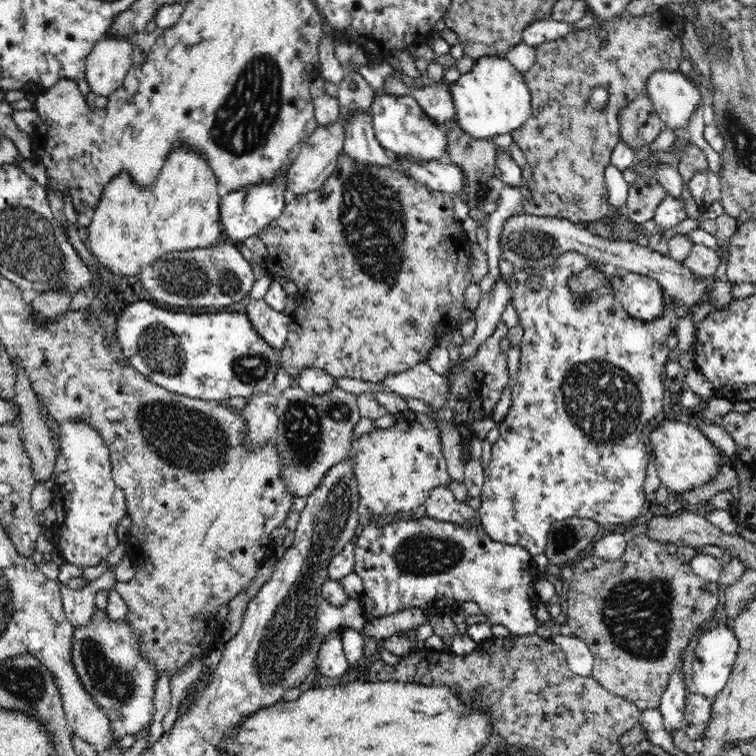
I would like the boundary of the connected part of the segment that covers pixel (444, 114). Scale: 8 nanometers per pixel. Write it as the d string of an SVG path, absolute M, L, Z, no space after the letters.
M442 80L421 89L411 88L409 93L420 105L422 112L426 113L426 116L438 125L442 126L445 122L455 118L452 97L450 97L450 93L448 93L448 89Z

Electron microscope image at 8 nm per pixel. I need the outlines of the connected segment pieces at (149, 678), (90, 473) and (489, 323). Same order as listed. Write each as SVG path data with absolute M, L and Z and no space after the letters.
M96 609L94 620L90 626L75 628L73 648L74 667L76 667L78 677L94 702L104 708L106 715L110 715L110 723L112 723L110 727L114 727L115 740L120 740L128 734L136 735L136 732L142 731L153 722L155 709L152 699L155 694L157 671L154 666L149 666L145 662L145 658L141 655L140 645L138 645L138 637L132 633L132 629L126 621L112 621L104 611Z
M64 421L58 434L60 447L52 474L54 496L49 505L57 516L57 548L65 562L84 569L100 564L118 544L116 526L127 514L126 497L112 480L109 450L92 426Z
M501 276L490 291L483 293L478 308L474 311L474 319L477 324L476 330L474 334L467 339L467 343L460 348L461 358L470 358L470 356L474 354L474 350L477 351L478 346L494 334L496 326L502 321L502 314L511 296L511 290L505 278Z

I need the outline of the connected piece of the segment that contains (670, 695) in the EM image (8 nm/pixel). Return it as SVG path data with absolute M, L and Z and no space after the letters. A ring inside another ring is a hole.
M682 672L672 673L670 684L668 684L666 694L662 696L658 708L666 725L677 726L682 723L684 702L686 702L687 696L684 674Z

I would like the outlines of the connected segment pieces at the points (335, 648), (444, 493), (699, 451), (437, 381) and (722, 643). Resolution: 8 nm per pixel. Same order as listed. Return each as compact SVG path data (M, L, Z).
M340 630L328 634L322 643L320 655L318 655L320 676L328 676L332 681L345 678L351 666L343 652L344 647L341 640L342 633Z
M449 487L433 488L423 505L424 516L440 522L454 523L464 529L471 529L478 519L475 505L466 505L456 499Z
M664 419L651 432L650 438L656 455L661 484L678 495L712 482L718 476L721 466L728 462L725 454L713 442L710 442L708 437L702 434L698 427L689 423Z
M427 361L418 362L404 372L386 374L380 382L401 397L424 400L438 410L448 404L448 381L432 376Z
M720 623L714 629L704 631L694 648L694 692L709 699L716 697L728 683L738 650L739 640L730 623Z

